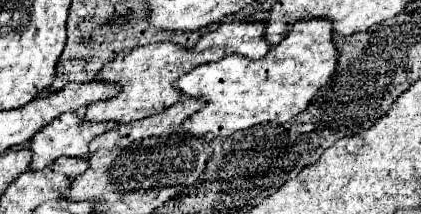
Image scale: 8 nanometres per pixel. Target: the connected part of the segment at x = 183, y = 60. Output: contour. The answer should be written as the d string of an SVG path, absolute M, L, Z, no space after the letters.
M159 42L159 44L147 44L147 46L139 46L133 50L125 50L121 54L117 54L115 60L107 62L107 66L103 66L103 70L99 70L99 74L95 76L97 82L111 82L121 86L121 92L115 98L109 100L101 100L95 102L91 106L87 106L87 112L83 118L87 118L89 122L119 122L119 124L129 124L141 118L147 118L151 114L163 112L165 108L169 108L171 104L181 100L181 92L177 88L173 88L173 82L191 72L193 68L207 64L207 62L215 62L221 60L225 56L225 50L205 50L203 54L193 52L193 50L181 50L171 42Z

